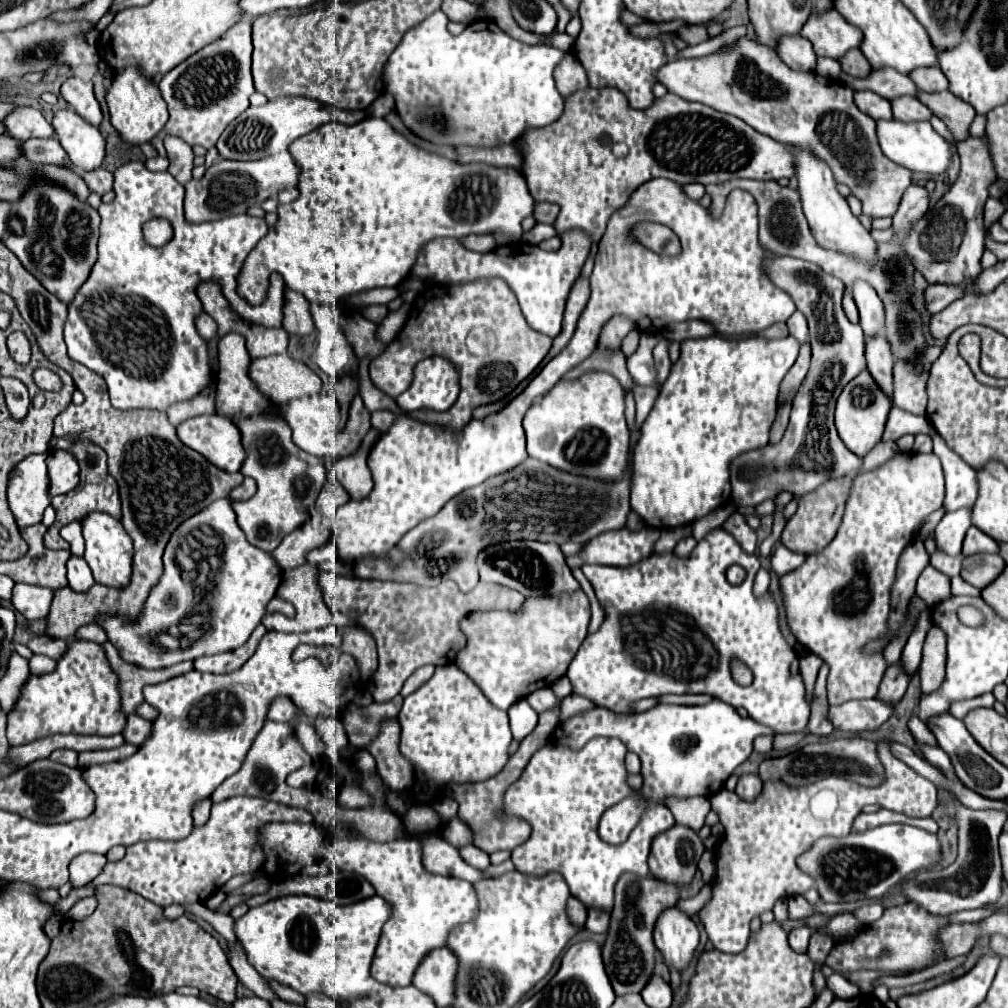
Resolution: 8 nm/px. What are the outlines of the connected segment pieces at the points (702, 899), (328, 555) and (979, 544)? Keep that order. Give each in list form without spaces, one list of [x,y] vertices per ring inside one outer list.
[[[706,884],[694,898],[688,898],[688,900],[680,900],[678,902],[678,906],[686,912],[686,914],[696,914],[708,900],[710,900],[710,896],[712,896],[712,890],[710,890],[710,886]]]
[[[326,544],[326,546],[320,546],[320,548],[314,548],[306,554],[306,560],[310,564],[322,564],[322,562],[328,562],[328,560],[336,560],[336,546],[332,544]]]
[[[970,526],[964,538],[964,556],[972,556],[978,552],[988,552],[988,554],[998,554],[998,544],[996,540],[992,540],[988,534],[984,534],[982,530],[978,530],[976,526]]]

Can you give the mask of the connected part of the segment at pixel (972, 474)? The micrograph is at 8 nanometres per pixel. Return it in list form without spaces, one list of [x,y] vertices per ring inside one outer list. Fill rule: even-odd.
[[[930,428],[930,436],[934,440],[934,454],[940,458],[946,478],[946,498],[944,498],[944,512],[954,512],[960,508],[972,508],[978,484],[976,484],[976,470],[968,466],[956,452],[952,452],[942,436]]]

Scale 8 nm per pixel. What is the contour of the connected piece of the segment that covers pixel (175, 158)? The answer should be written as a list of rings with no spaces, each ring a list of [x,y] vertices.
[[[166,136],[164,138],[164,148],[170,160],[168,172],[180,182],[186,184],[188,180],[192,180],[192,160],[194,160],[194,152],[190,146],[186,146],[186,142],[178,140],[176,136]]]

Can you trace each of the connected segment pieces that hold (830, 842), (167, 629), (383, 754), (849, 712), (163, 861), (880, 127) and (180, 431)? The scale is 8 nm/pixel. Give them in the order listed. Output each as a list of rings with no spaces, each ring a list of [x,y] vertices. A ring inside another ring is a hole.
[[[888,824],[864,832],[850,832],[844,838],[824,836],[814,842],[810,850],[798,856],[798,868],[814,878],[814,886],[822,902],[858,902],[882,898],[892,886],[896,886],[906,876],[934,868],[940,860],[940,844],[936,834],[926,830]]]
[[[228,498],[214,500],[210,506],[184,520],[170,536],[162,562],[164,562],[164,572],[158,584],[150,590],[150,596],[146,598],[142,612],[134,620],[128,620],[124,616],[106,616],[106,614],[100,614],[96,620],[96,624],[104,628],[108,642],[112,642],[120,652],[120,658],[128,664],[136,664],[146,670],[160,670],[184,660],[196,660],[200,656],[230,652],[242,646],[250,638],[258,622],[262,620],[266,604],[274,598],[282,580],[282,572],[276,560],[268,552],[252,546],[246,540],[244,532],[236,524],[236,514]],[[168,594],[176,598],[174,608],[168,608],[164,600]],[[170,640],[174,640],[176,648],[166,644]]]
[[[396,720],[382,722],[382,732],[378,738],[366,748],[378,766],[380,778],[394,790],[406,792],[414,784],[414,768],[408,760],[400,754],[400,728]]]
[[[872,698],[872,700],[852,700],[840,706],[828,706],[826,718],[838,730],[864,732],[880,728],[890,718],[892,712],[894,706]]]
[[[234,796],[212,806],[210,820],[202,828],[194,828],[192,834],[178,842],[138,842],[126,848],[126,856],[118,862],[108,862],[104,872],[94,880],[92,886],[114,884],[130,892],[140,894],[142,898],[158,904],[184,904],[184,902],[206,902],[236,874],[256,872],[266,856],[260,846],[260,832],[266,822],[312,822],[312,816],[306,810],[286,808],[284,804],[274,804],[262,798]]]
[[[876,120],[876,134],[882,152],[896,164],[906,166],[912,172],[924,172],[924,174],[940,174],[950,164],[950,146],[948,142],[934,132],[930,122],[900,122],[900,120]]]
[[[202,414],[202,416],[188,418],[188,420],[184,420],[182,424],[176,426],[176,434],[182,440],[182,444],[200,452],[208,462],[212,462],[214,466],[218,466],[226,472],[238,472],[240,466],[242,466],[242,460],[246,458],[246,450],[242,448],[242,438],[240,438],[238,428],[224,416]]]

